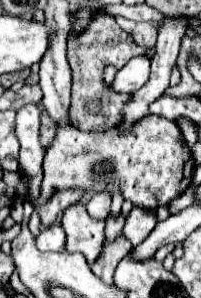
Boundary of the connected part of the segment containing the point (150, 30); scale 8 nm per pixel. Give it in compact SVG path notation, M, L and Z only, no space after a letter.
M115 16L115 22L119 24L121 30L129 32L129 34L135 38L135 42L137 42L139 46L148 48L155 46L157 40L157 26L159 26L157 22L131 22L131 20L123 18L123 16Z

